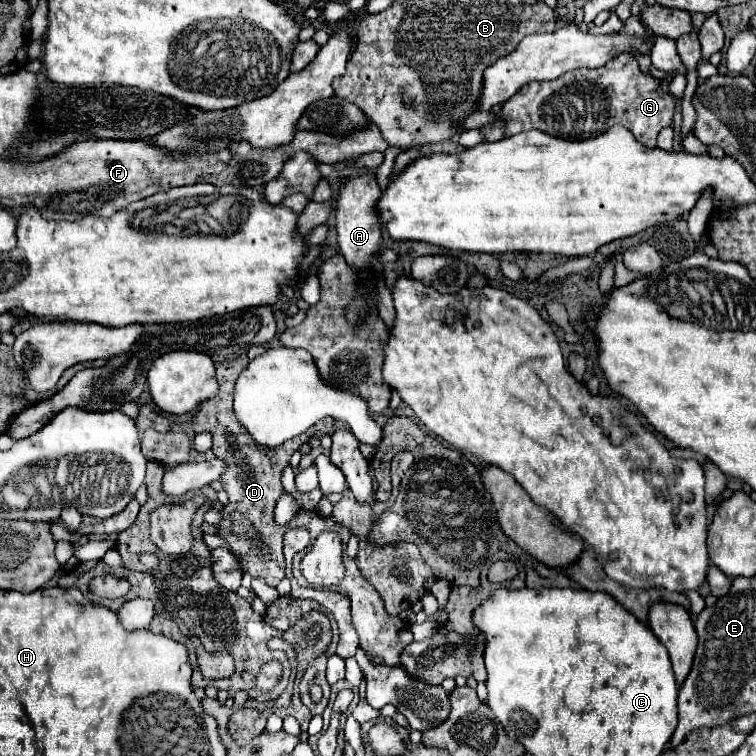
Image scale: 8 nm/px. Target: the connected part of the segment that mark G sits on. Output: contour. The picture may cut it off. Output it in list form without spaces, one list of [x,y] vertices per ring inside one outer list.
[[[619,54],[597,70],[575,70],[551,82],[529,82],[513,98],[503,104],[505,136],[525,130],[541,130],[549,136],[565,140],[587,140],[609,130],[615,124],[625,126],[637,142],[655,148],[661,128],[671,126],[675,100],[667,94],[667,84],[673,76],[657,80],[639,70],[639,64],[629,54]]]

